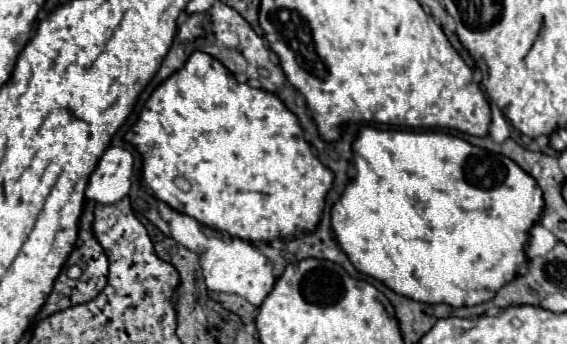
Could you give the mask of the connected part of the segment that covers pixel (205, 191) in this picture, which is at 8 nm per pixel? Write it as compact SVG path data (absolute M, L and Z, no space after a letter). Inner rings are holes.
M199 51L189 57L181 71L151 93L125 139L141 153L143 183L159 201L185 211L185 215L205 227L249 243L271 243L275 239L289 239L301 231L313 231L321 221L325 197L335 181L331 169L313 155L297 115L277 95L249 87L247 83L235 83L233 75L217 59ZM177 177L189 181L191 189L181 191L175 185Z

